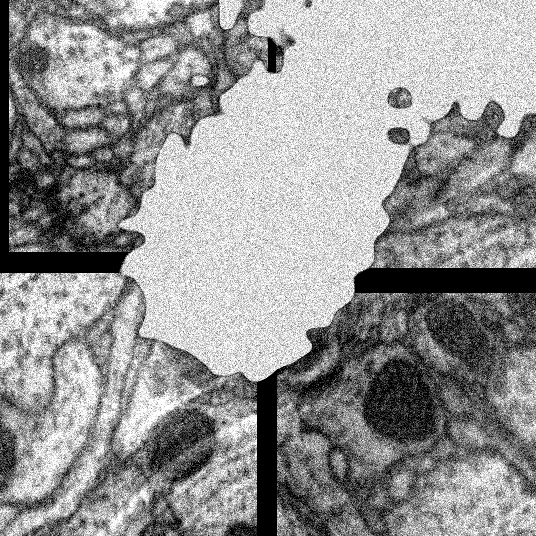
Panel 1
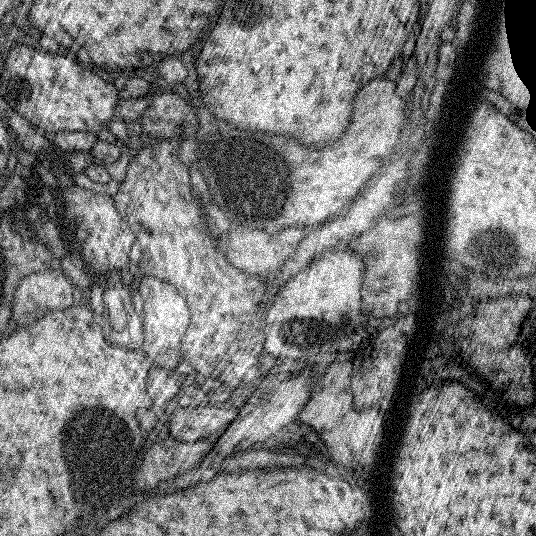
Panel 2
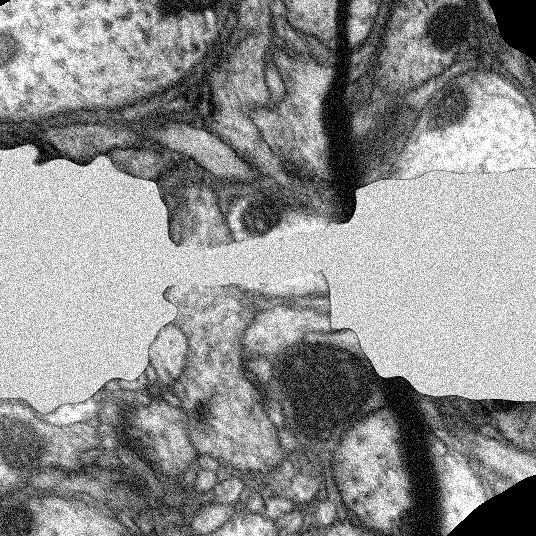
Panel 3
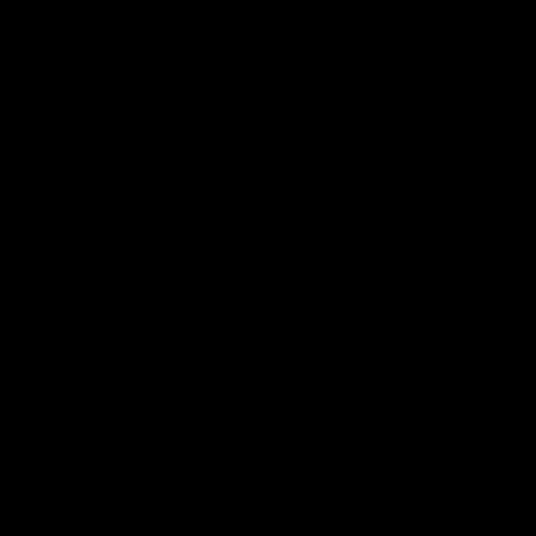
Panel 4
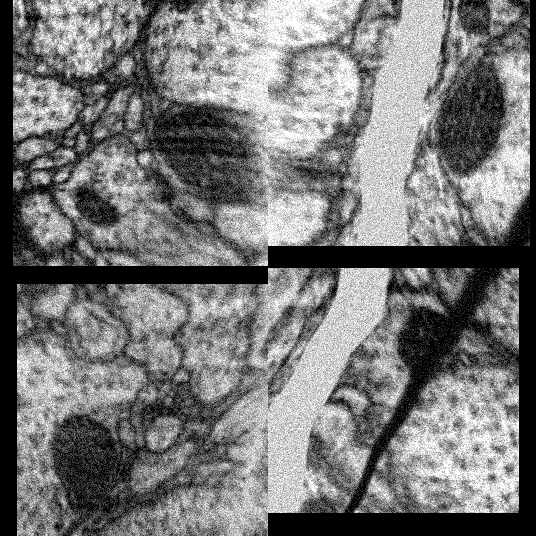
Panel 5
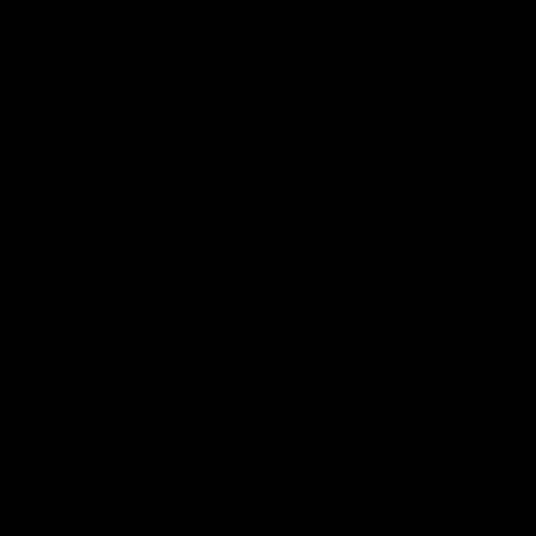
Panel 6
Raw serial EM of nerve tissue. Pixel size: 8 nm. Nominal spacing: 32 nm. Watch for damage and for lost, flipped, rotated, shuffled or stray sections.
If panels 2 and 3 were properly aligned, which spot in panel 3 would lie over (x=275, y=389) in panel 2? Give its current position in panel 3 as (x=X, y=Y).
(x=212, y=169)

